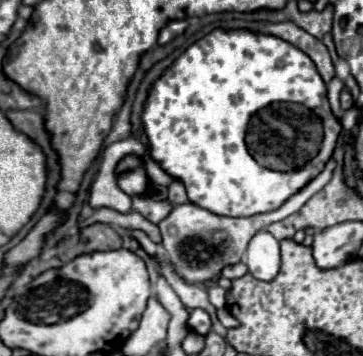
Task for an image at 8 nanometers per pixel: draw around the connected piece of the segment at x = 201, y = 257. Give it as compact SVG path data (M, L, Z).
M331 158L325 165L324 170L309 182L300 192L294 194L277 210L273 212L265 212L265 214L255 214L249 218L229 218L229 216L217 216L201 206L195 204L183 204L183 206L173 206L171 214L159 222L159 230L163 236L163 246L167 250L167 254L171 256L171 262L175 266L175 270L181 274L181 278L185 278L187 282L199 282L199 280L211 280L215 278L225 266L235 264L241 260L245 246L249 244L249 240L253 238L253 234L257 230L267 228L271 222L275 220L283 220L289 214L297 212L300 208L321 190L332 177L332 173L336 163Z

